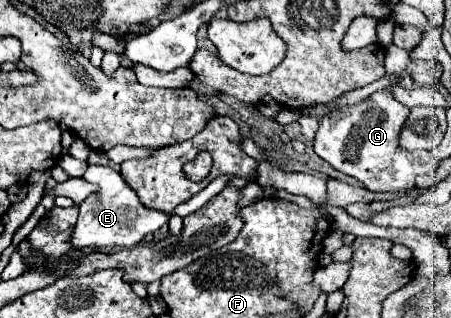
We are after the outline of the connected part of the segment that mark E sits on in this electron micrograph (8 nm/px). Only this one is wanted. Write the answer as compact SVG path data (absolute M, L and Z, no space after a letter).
M88 165L88 171L84 173L84 179L90 183L100 185L100 191L96 195L90 195L82 205L80 205L80 217L74 227L72 235L72 245L76 249L84 247L134 247L138 245L148 233L154 233L162 225L168 223L168 215L162 211L146 209L138 195L126 185L122 175L114 171L112 167L104 165Z

